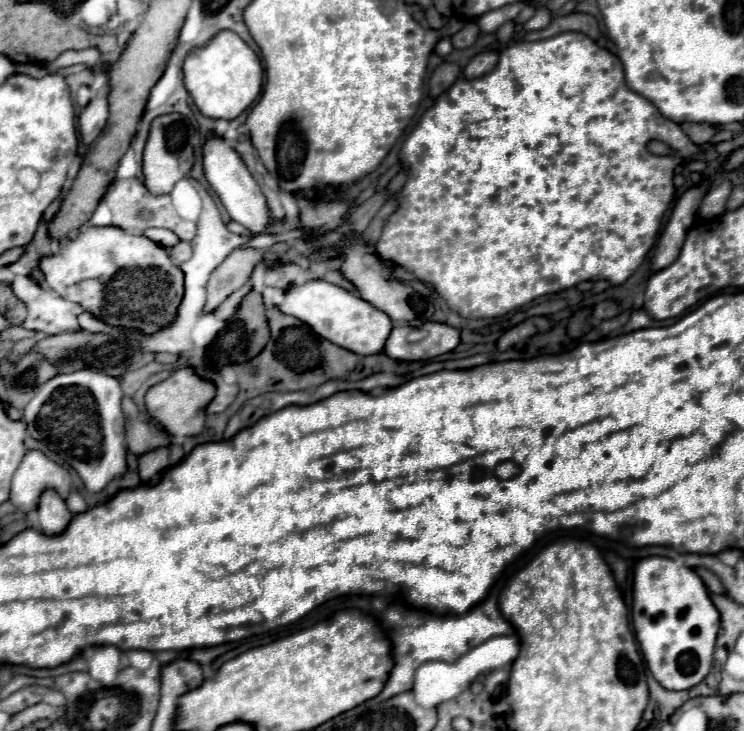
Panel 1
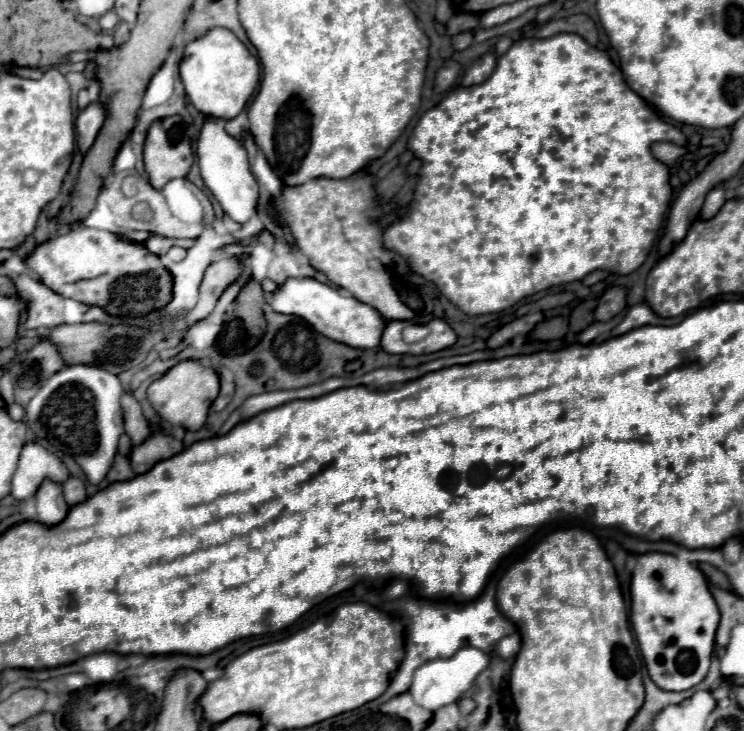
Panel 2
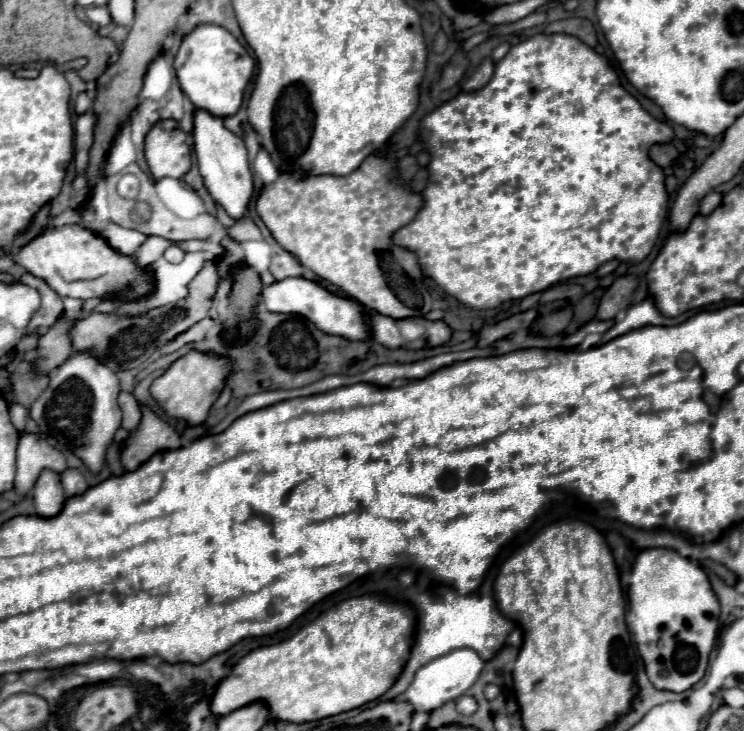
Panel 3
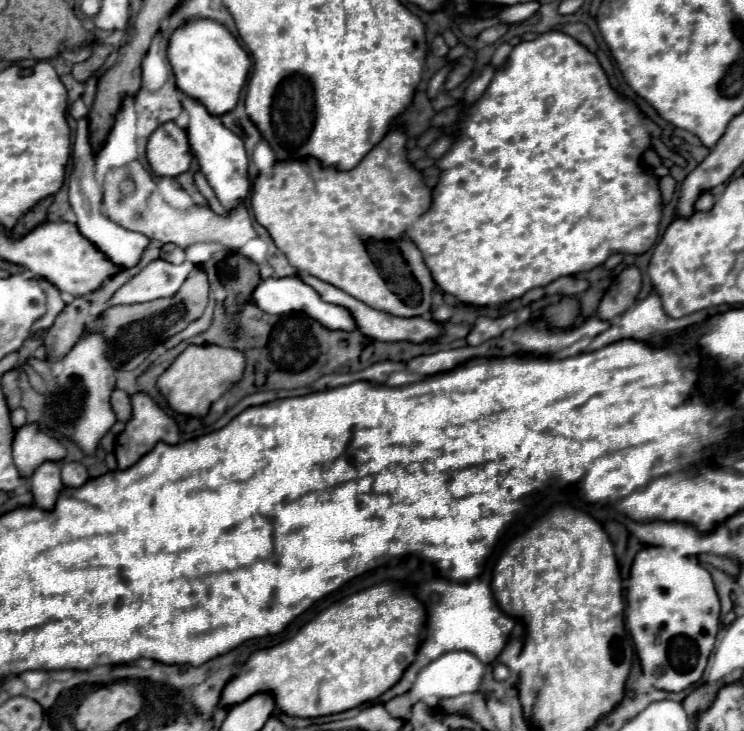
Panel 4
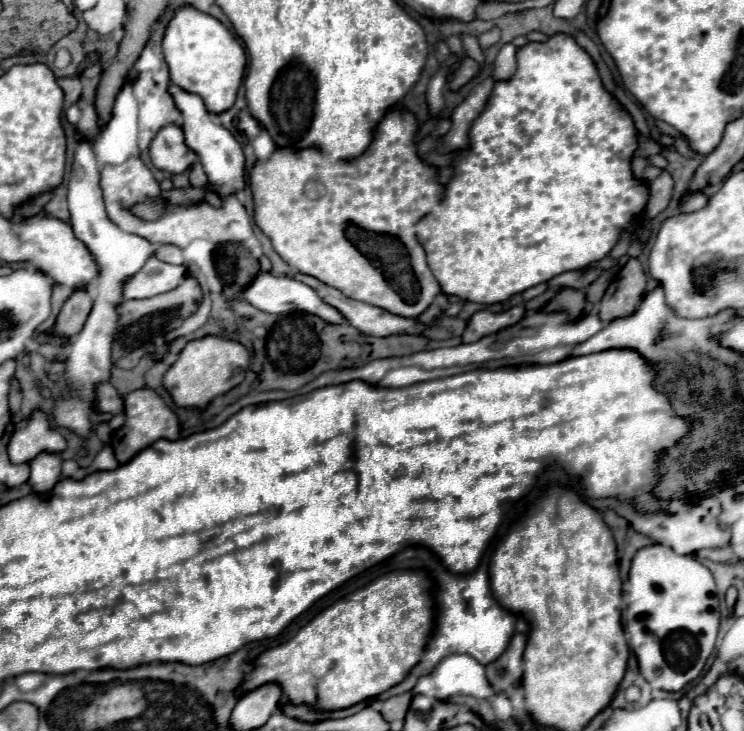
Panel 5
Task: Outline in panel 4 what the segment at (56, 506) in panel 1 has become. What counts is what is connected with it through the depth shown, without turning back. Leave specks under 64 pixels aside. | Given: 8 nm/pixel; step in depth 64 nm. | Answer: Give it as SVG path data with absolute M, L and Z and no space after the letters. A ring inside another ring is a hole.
M58 462L42 464L30 478L30 490L34 494L34 504L38 508L52 508L52 504L56 504L56 496L60 496L62 488L64 488L64 484L60 480Z

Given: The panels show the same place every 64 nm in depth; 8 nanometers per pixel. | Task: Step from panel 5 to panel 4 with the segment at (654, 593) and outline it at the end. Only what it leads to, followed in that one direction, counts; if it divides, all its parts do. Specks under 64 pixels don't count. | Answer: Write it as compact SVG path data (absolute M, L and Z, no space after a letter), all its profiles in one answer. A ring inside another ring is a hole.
M646 546L642 548L636 558L634 558L634 564L631 566L629 578L625 583L625 596L628 602L626 606L626 628L628 628L629 636L631 640L634 640L634 646L636 646L636 652L640 656L640 662L642 662L642 670L646 674L646 678L650 680L650 684L658 690L668 690L668 692L682 692L686 690L688 686L696 684L702 674L704 674L704 668L706 668L706 662L708 662L708 656L714 648L714 642L716 642L716 634L718 634L718 628L720 628L720 600L718 600L718 594L714 590L714 582L712 582L712 576L710 572L696 560L696 558L688 558L688 556L680 556L676 554L672 548L660 548L660 546Z

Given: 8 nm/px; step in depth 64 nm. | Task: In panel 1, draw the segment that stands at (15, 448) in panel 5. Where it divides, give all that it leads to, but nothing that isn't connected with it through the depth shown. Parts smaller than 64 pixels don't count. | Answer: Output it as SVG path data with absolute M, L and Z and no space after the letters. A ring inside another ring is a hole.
M38 450L26 452L22 464L18 466L12 478L12 498L10 498L12 504L20 512L28 514L34 508L38 508L40 496L48 488L52 488L62 500L66 500L72 488L68 470L48 460Z

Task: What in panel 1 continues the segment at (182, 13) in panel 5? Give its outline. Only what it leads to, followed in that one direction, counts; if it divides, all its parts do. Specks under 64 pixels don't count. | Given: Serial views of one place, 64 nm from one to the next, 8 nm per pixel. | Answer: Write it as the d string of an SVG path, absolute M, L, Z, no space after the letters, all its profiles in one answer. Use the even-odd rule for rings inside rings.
M220 32L204 48L196 48L184 62L184 84L194 98L196 108L208 118L234 120L262 92L264 68L256 52L234 32Z

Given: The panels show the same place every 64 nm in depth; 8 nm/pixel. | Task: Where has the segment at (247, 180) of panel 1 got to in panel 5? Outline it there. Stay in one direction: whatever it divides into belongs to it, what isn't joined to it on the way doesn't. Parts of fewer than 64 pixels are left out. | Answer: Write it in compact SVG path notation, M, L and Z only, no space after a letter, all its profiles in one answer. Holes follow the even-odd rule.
M170 86L170 94L178 106L178 110L184 116L184 136L186 136L186 144L198 154L198 162L202 164L206 176L208 176L208 184L216 190L216 194L220 198L230 196L238 190L246 188L246 178L244 178L244 152L242 146L238 144L238 140L232 136L232 132L228 132L222 124L215 122L216 114L208 112L204 108L204 102L200 96L190 94L178 86Z

